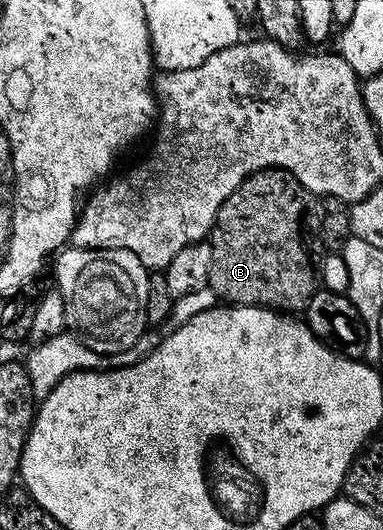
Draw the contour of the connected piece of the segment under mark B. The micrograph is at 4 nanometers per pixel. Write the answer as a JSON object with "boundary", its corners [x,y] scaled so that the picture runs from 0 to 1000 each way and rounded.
{"boundary":[[[679,319],[671,326],[648,328],[627,351],[585,377],[580,391],[569,391],[569,406],[548,442],[554,494],[543,536],[577,570],[601,575],[661,575],[676,583],[718,583],[744,594],[781,592],[802,579],[830,543],[830,515],[820,504],[815,509],[815,492],[804,487],[802,474],[794,472],[794,447],[783,442],[783,415],[794,409],[794,372],[799,374],[799,358],[783,351],[778,338],[768,338],[768,330],[757,330],[742,319]]]}

